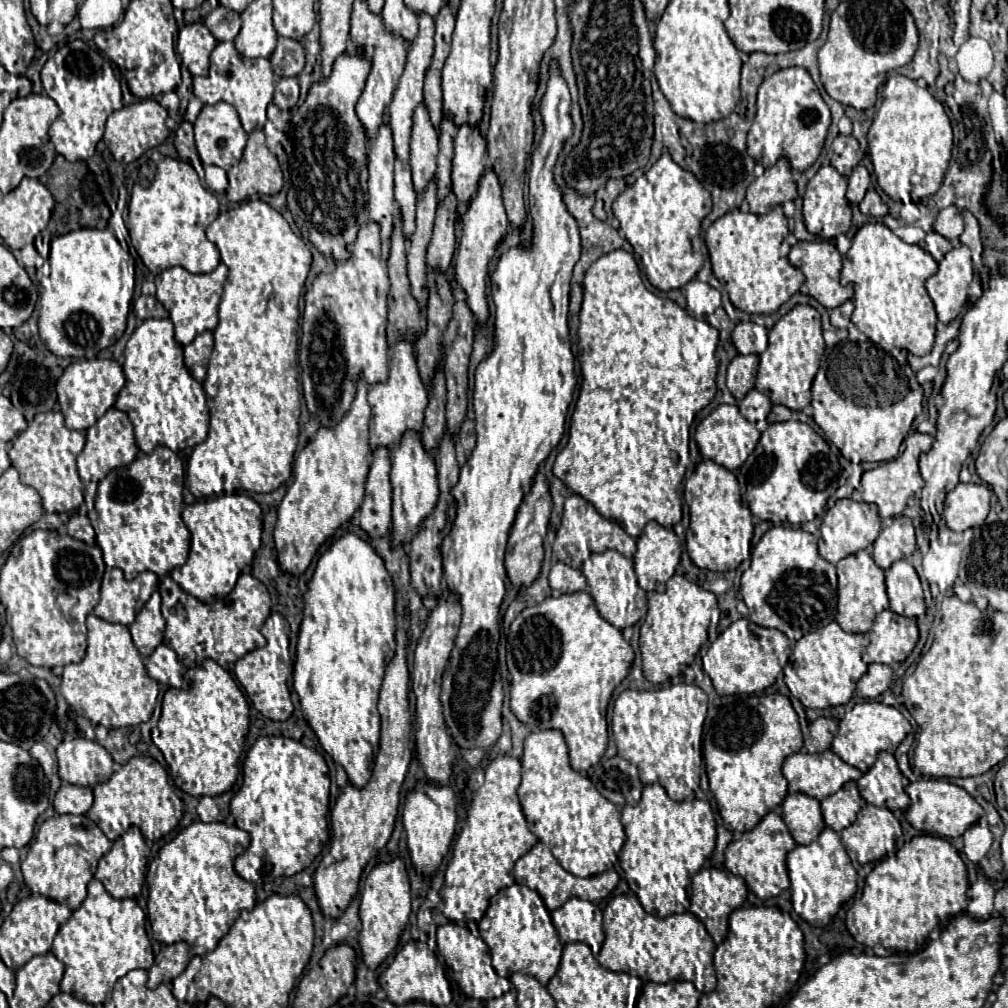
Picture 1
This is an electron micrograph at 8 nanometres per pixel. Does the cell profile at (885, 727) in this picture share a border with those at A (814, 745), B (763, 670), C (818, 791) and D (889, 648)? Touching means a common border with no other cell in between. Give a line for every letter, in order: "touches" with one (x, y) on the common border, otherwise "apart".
A: touches (835, 734)
B: apart
C: touches (845, 761)
D: apart

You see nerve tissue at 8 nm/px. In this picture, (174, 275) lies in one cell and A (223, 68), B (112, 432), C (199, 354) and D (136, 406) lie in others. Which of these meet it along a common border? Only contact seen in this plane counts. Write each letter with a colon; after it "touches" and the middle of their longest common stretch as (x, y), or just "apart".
A: apart
B: apart
C: touches (197, 335)
D: touches (174, 332)

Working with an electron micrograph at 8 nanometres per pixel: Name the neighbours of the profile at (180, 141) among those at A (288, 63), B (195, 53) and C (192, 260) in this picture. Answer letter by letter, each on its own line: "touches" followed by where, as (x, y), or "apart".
A: apart
B: apart
C: touches (192, 167)

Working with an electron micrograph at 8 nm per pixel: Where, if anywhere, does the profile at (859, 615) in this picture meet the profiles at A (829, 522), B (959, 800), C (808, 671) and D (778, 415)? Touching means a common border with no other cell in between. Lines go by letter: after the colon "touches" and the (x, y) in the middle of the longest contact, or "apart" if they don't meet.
A: touches (852, 553)
B: apart
C: touches (848, 631)
D: apart

